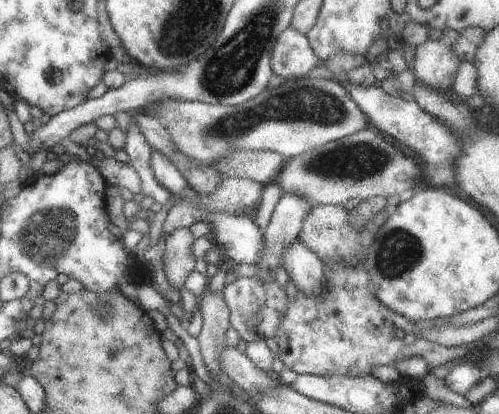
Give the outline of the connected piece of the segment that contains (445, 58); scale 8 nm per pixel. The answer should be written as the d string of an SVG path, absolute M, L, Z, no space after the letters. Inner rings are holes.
M440 37L437 40L428 38L425 42L416 46L416 52L410 69L417 80L421 80L421 82L425 82L429 86L437 87L444 91L455 88L455 79L457 78L461 58L455 56L449 41L445 37Z

